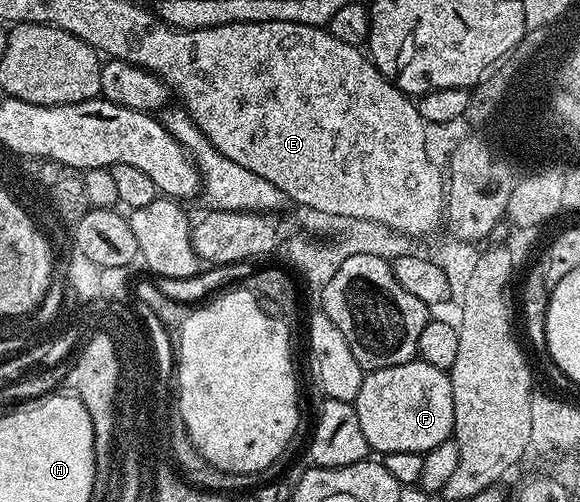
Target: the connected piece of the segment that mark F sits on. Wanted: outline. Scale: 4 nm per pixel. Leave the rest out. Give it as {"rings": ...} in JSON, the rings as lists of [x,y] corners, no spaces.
{"rings":[[[413,359],[385,369],[365,372],[356,400],[358,423],[366,435],[369,450],[383,455],[394,451],[426,454],[452,437],[454,395],[452,379],[445,370]]]}

